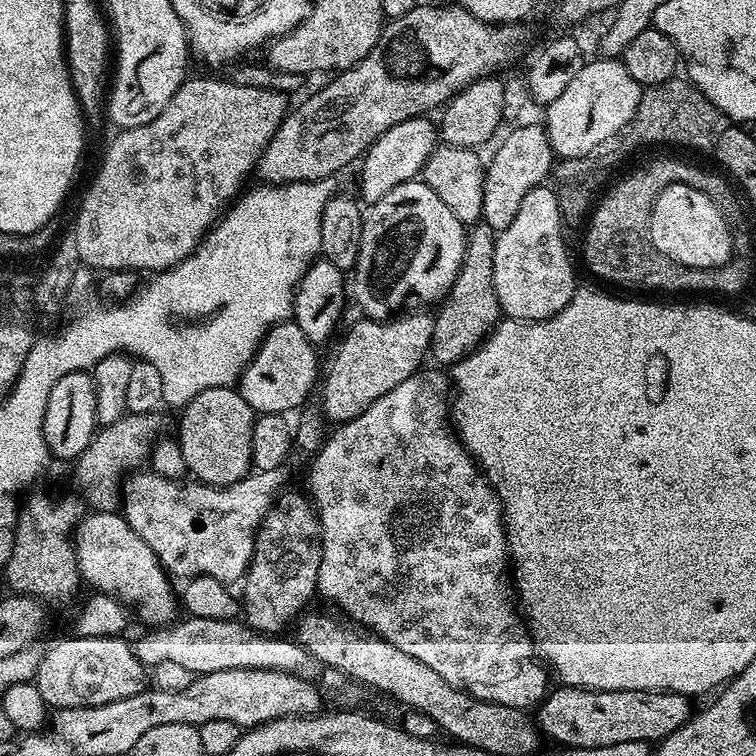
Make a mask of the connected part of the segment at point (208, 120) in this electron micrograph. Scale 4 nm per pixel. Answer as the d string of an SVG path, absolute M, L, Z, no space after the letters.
M200 76L197 80L193 78L185 79L179 90L166 102L166 107L158 118L146 122L142 126L134 126L117 131L116 137L108 144L108 149L104 152L104 161L100 164L100 169L96 172L96 177L92 180L92 185L84 192L84 197L80 200L80 209L76 212L76 230L74 237L77 244L77 254L87 267L99 270L101 273L122 272L125 270L141 270L145 268L148 274L163 272L165 268L172 268L178 262L185 260L190 253L203 244L205 236L212 231L217 220L222 213L241 195L245 187L244 179L253 175L254 169L259 164L270 138L278 130L278 126L284 121L285 116L290 111L289 97L282 92L275 92L273 88L259 88L258 86L236 85L229 78L215 80L212 76Z

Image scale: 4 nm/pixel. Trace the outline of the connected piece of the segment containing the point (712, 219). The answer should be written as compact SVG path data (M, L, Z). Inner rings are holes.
M685 184L667 186L658 194L648 227L652 246L675 264L691 268L717 268L733 257L732 234L718 207L698 190Z

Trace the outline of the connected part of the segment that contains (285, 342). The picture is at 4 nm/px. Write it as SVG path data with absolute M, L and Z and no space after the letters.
M295 322L276 324L269 328L268 333L256 347L252 360L240 375L238 390L242 398L246 398L252 411L257 414L265 412L292 414L292 411L311 394L312 387L315 384L317 387L316 352L317 349L306 338L306 334L298 330Z

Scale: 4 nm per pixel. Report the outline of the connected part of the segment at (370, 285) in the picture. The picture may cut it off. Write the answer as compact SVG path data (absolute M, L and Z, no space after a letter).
M423 179L407 180L402 186L394 186L390 194L378 198L378 202L363 213L358 258L350 276L351 299L352 296L356 299L357 306L364 311L361 313L369 320L387 320L399 313L407 296L417 296L424 304L435 305L443 301L462 266L465 239L465 224L442 198L438 198L438 194L434 194L434 190L430 190L430 186L424 184Z

